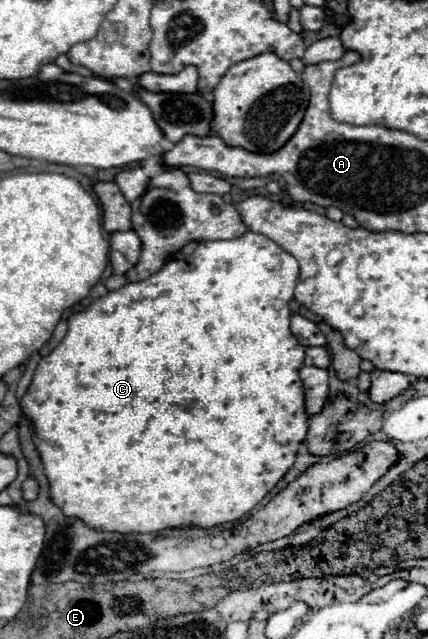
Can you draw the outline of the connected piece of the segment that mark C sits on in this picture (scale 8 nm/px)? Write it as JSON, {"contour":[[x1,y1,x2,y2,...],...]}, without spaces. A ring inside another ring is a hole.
{"contour":[[245,233,229,241,201,241,187,259,167,261,145,281,127,283,117,291,109,291,105,297,95,299,85,311,73,313,67,321,67,335,51,355,39,361,33,381,21,399,21,409,29,417,33,431,37,431,37,449,57,507,61,507,65,515,83,519,89,527,121,533,157,533,167,527,207,529,237,521,249,513,295,463,297,449,307,435,309,415,305,411,303,383,299,379,305,347,289,329,289,301,293,297,297,277,299,263,291,253,283,251,277,243,263,235]]}

